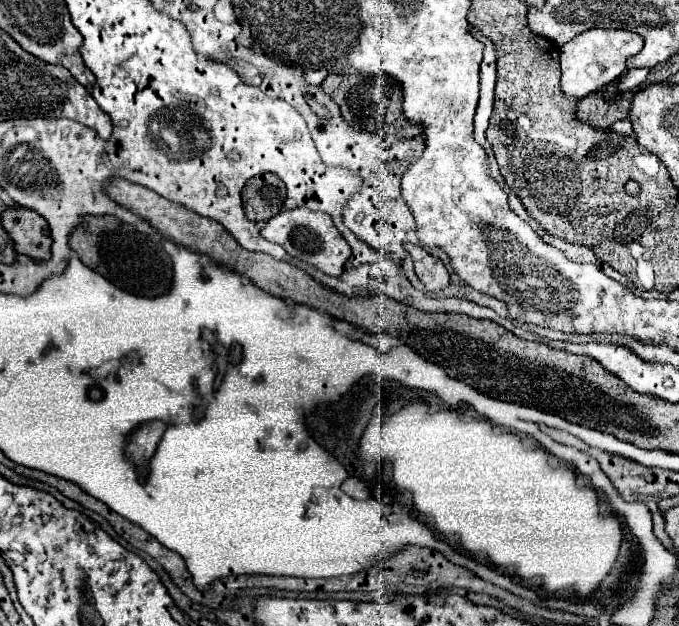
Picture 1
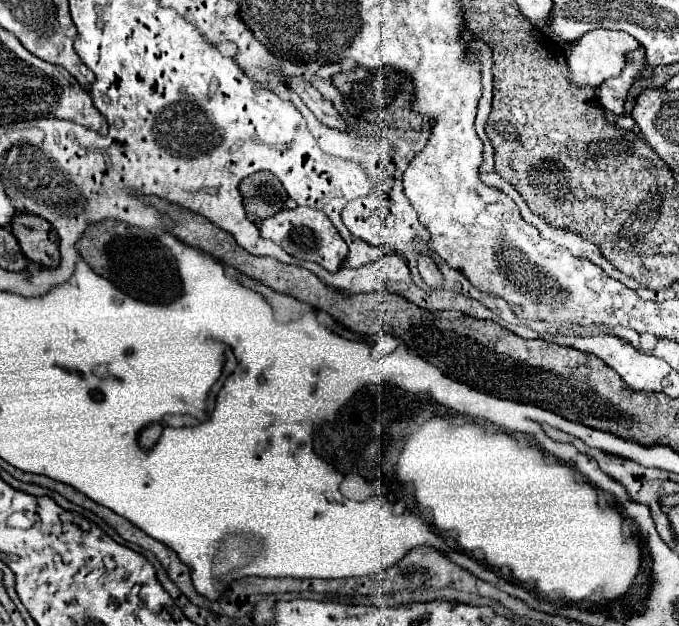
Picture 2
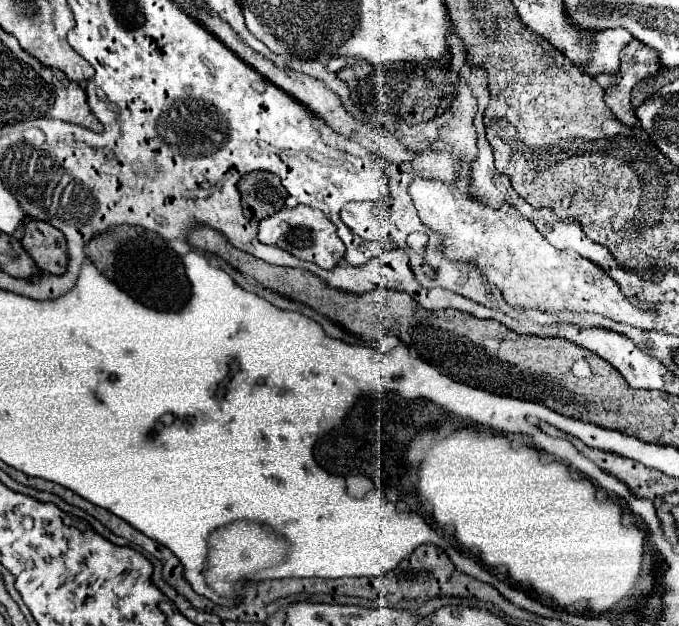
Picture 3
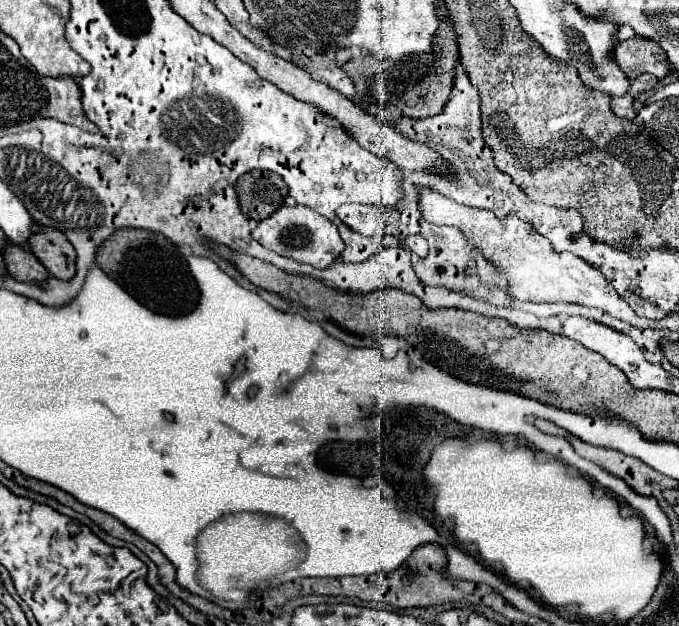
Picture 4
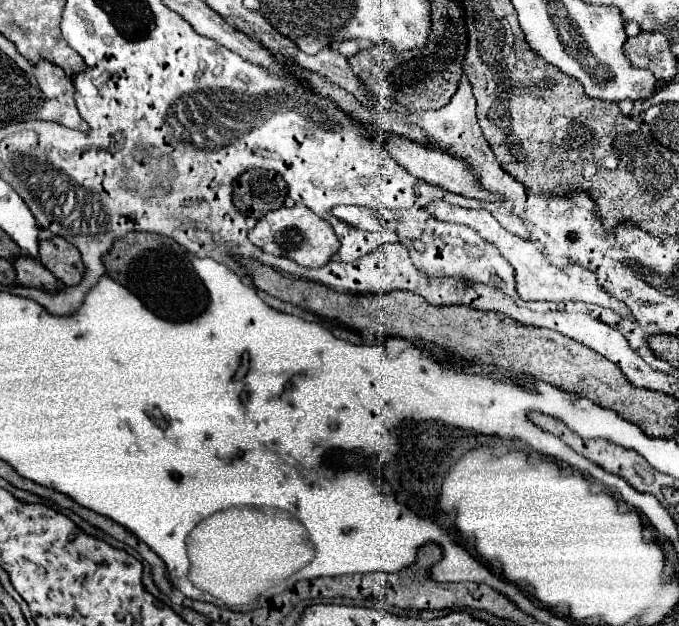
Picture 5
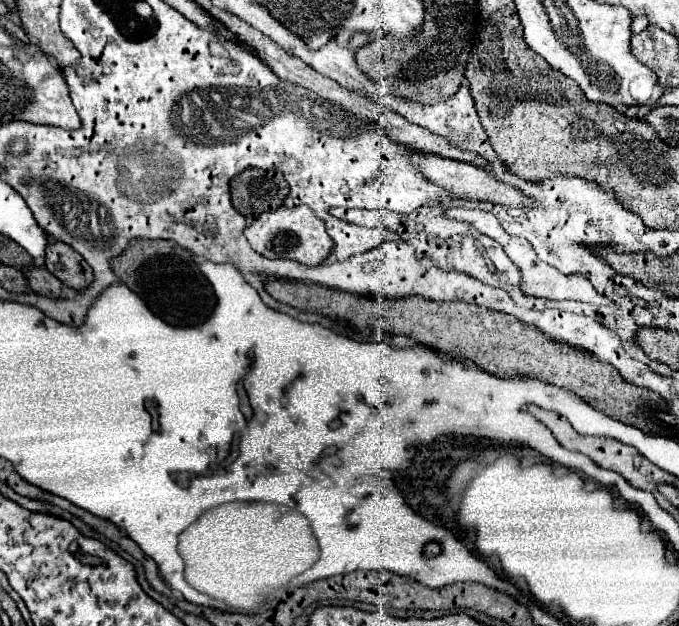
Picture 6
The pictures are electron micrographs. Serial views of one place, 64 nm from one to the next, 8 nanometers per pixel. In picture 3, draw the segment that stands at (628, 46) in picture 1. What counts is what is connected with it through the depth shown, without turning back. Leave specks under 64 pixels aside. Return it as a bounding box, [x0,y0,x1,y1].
[580,28,630,78]

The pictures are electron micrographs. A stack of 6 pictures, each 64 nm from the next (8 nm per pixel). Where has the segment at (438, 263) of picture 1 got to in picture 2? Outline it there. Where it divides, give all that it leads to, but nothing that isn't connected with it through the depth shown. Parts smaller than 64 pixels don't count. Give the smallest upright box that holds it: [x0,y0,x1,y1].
[418,254,444,288]

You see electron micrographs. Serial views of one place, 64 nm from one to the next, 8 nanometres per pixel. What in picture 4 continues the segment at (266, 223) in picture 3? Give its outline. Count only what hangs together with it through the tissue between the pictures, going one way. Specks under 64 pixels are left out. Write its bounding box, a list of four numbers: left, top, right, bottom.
[252,206,344,268]

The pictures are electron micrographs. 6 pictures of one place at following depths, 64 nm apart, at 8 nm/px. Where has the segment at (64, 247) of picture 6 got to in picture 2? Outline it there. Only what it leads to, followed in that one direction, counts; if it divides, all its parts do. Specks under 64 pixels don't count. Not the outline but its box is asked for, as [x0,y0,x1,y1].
[10,212,58,266]

